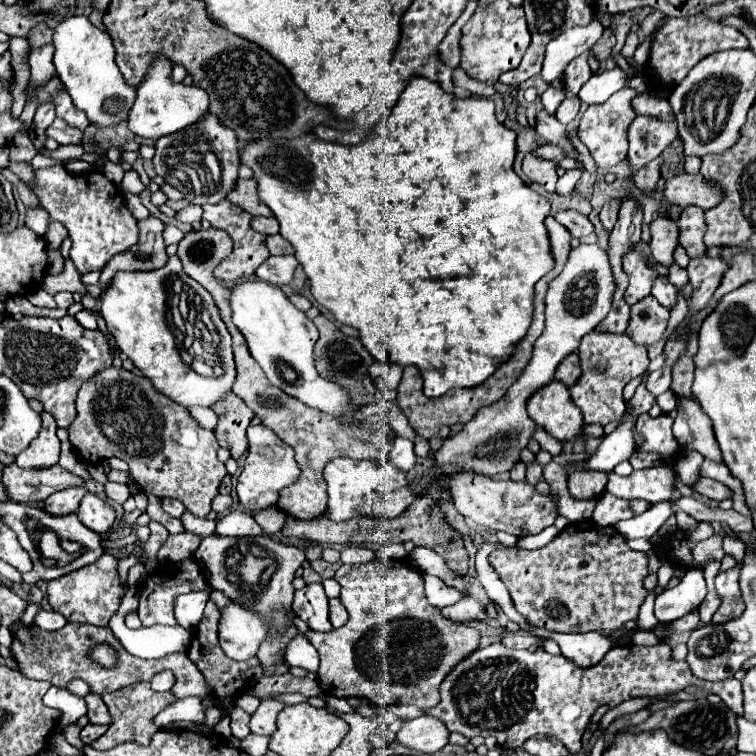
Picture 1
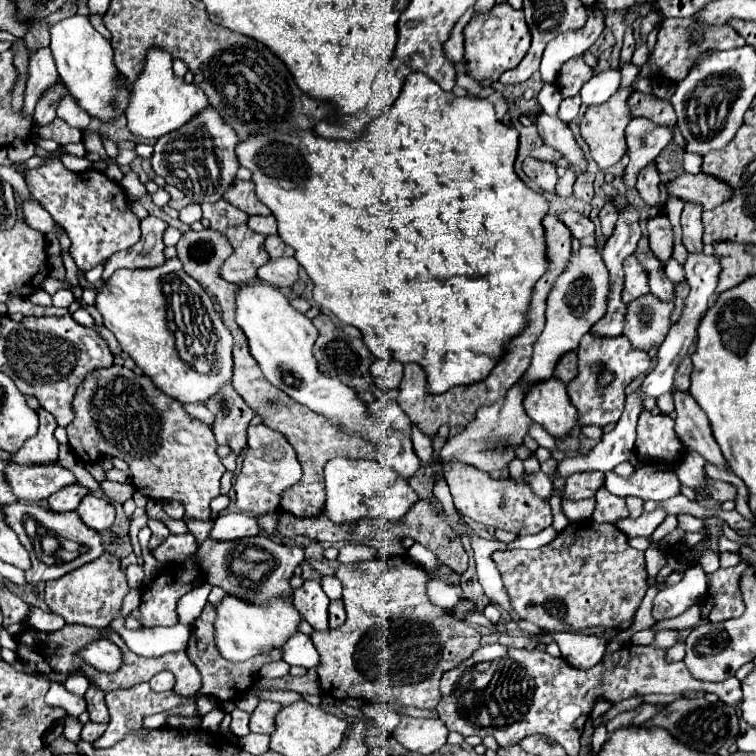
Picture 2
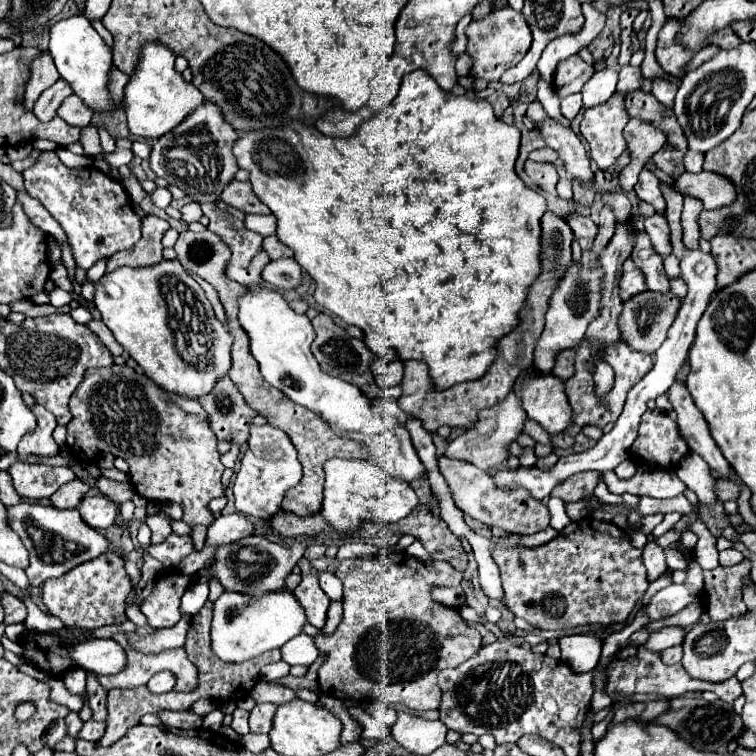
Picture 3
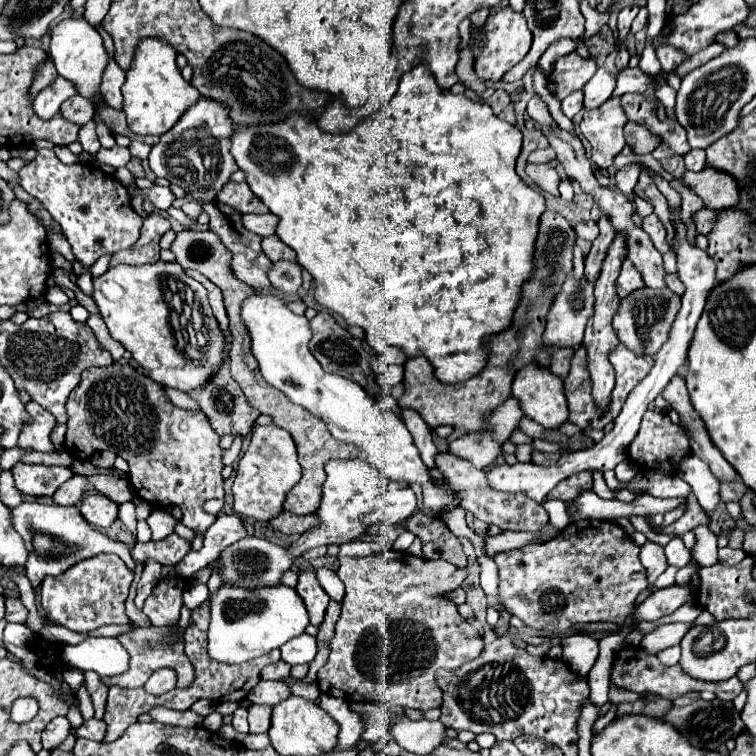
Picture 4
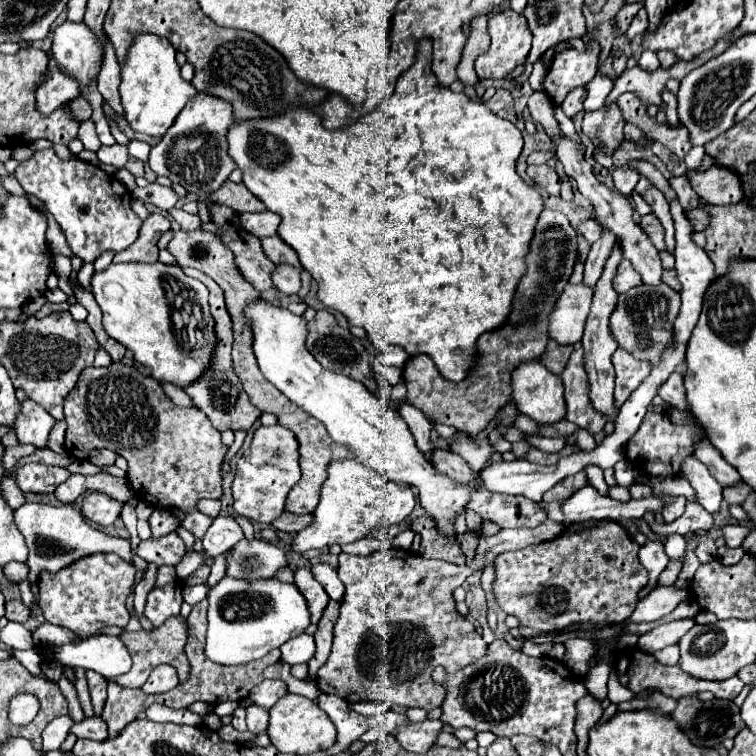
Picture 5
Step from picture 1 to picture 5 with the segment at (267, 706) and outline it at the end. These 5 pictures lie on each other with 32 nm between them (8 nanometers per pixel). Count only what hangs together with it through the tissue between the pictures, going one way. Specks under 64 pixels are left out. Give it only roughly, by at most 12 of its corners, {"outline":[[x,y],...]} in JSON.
{"outline":[[250,704],[248,730],[260,734],[268,728],[268,708]]}

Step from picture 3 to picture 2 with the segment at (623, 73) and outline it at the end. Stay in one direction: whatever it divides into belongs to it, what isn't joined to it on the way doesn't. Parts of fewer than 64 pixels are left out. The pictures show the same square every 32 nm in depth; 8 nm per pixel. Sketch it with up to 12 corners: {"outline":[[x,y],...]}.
{"outline":[[624,64],[622,88],[632,88],[640,68],[634,64]]}

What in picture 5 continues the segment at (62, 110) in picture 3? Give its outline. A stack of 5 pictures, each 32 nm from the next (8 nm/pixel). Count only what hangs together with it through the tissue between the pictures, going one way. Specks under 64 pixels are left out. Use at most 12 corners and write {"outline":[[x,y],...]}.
{"outline":[[82,96],[66,102],[76,122],[86,122],[92,116],[92,106]]}

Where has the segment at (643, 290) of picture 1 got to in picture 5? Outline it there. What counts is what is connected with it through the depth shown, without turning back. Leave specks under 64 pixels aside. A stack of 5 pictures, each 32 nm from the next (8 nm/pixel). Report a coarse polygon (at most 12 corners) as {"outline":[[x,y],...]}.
{"outline":[[622,260],[614,278],[618,294],[642,284],[640,274]]}

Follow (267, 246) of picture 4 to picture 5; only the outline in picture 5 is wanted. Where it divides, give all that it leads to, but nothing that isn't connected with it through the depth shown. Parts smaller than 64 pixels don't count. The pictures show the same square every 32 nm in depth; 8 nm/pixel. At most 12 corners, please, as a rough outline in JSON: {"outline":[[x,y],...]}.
{"outline":[[278,236],[262,238],[262,250],[274,264],[302,268],[294,248]]}

